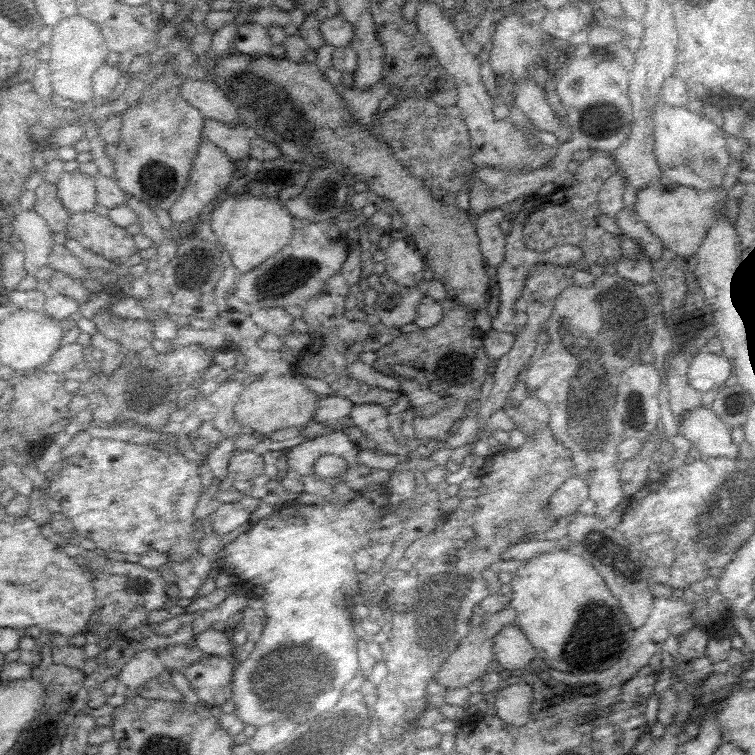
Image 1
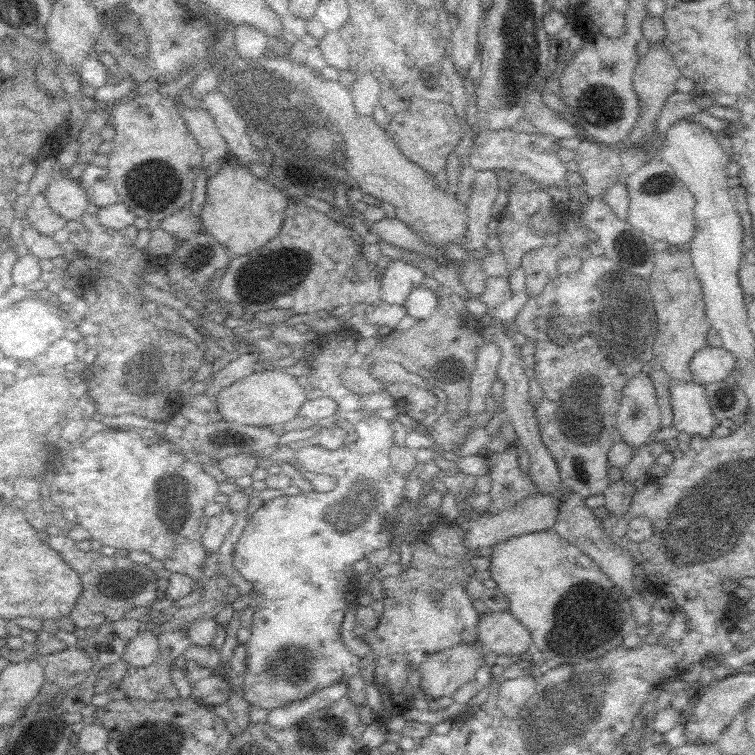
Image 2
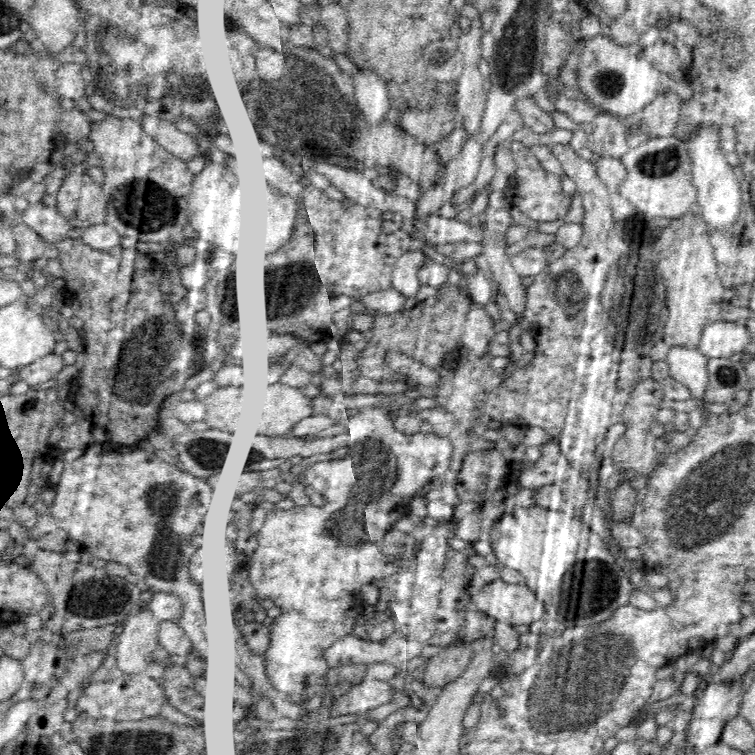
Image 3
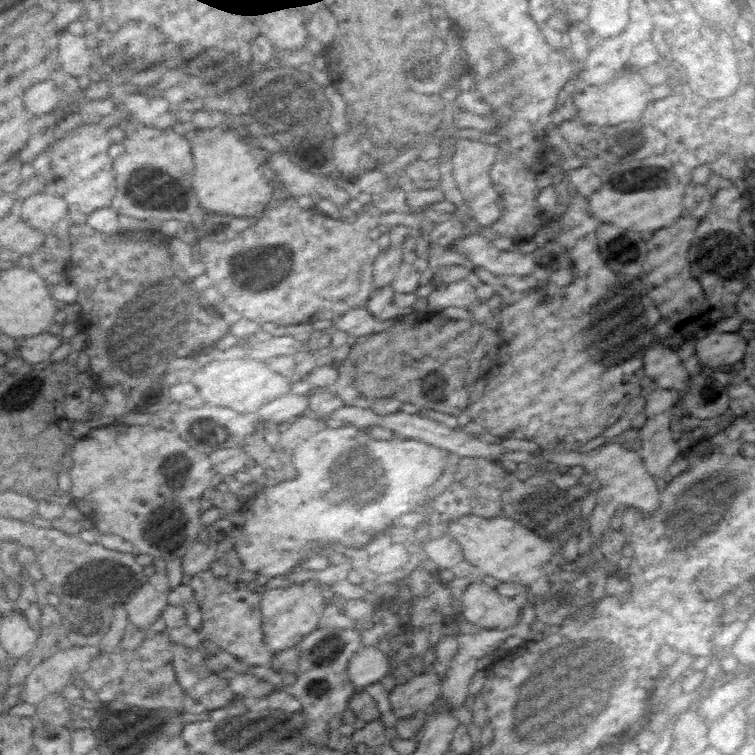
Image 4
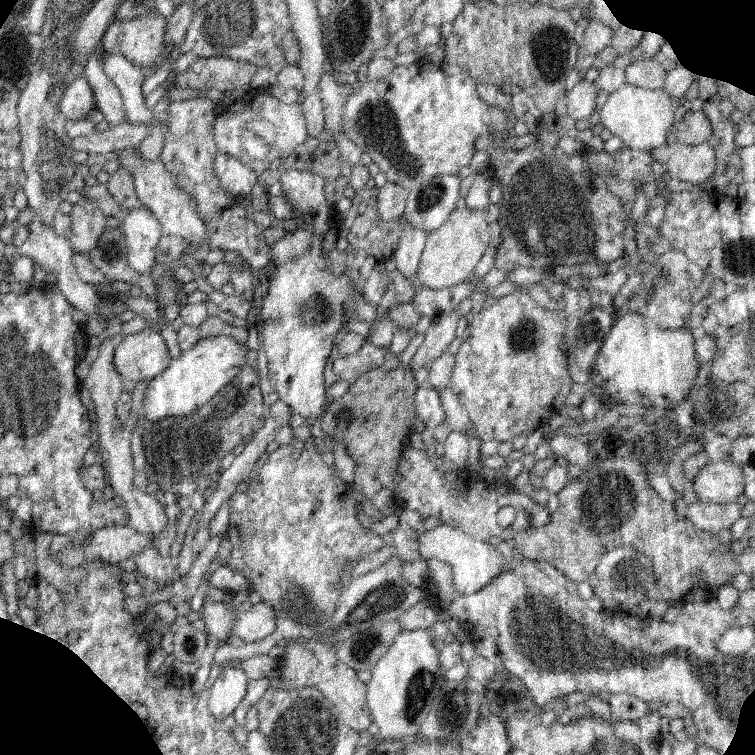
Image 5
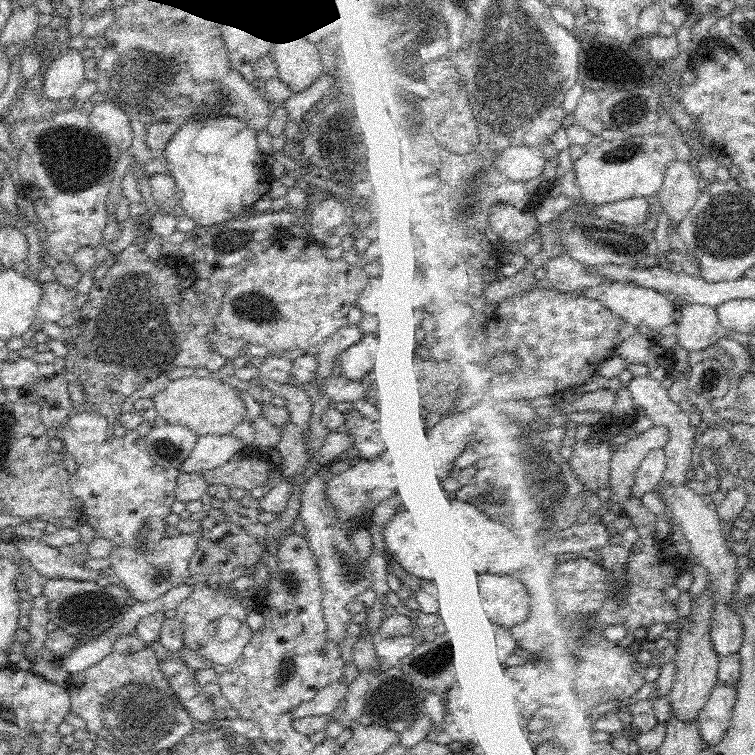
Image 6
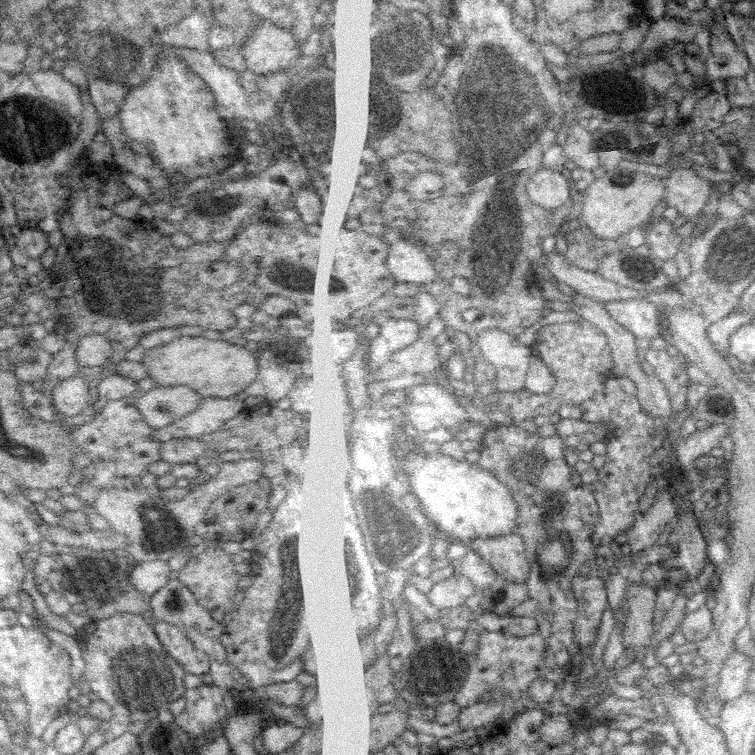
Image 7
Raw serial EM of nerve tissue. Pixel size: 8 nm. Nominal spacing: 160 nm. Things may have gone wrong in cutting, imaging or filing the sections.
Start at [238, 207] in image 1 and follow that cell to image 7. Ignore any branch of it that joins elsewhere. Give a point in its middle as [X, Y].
[174, 115]

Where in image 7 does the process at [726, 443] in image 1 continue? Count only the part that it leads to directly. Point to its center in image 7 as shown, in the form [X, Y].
[640, 318]

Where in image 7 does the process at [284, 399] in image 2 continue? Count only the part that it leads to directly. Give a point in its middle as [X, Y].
[217, 369]

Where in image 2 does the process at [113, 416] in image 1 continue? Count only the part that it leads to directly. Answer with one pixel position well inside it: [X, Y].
[141, 362]

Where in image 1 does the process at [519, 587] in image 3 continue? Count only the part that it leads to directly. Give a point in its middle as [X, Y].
[513, 650]

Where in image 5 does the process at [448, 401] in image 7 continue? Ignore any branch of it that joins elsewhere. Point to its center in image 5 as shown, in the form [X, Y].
[368, 355]

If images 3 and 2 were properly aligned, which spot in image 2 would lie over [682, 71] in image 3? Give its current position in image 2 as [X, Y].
[674, 89]

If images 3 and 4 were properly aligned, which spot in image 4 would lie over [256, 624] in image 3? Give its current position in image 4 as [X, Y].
[242, 606]

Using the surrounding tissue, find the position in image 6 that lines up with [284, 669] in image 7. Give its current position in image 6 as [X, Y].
[283, 701]

